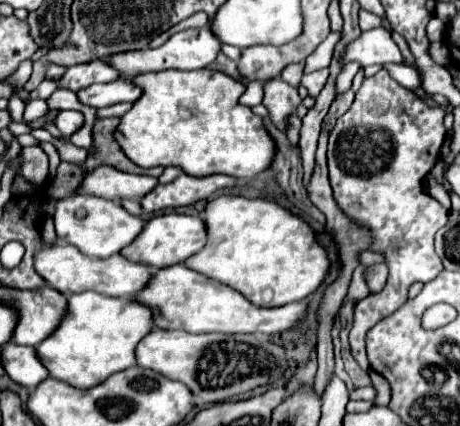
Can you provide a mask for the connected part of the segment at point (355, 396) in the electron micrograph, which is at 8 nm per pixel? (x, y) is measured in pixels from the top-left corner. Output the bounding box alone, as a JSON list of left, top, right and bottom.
[351,386,375,400]

